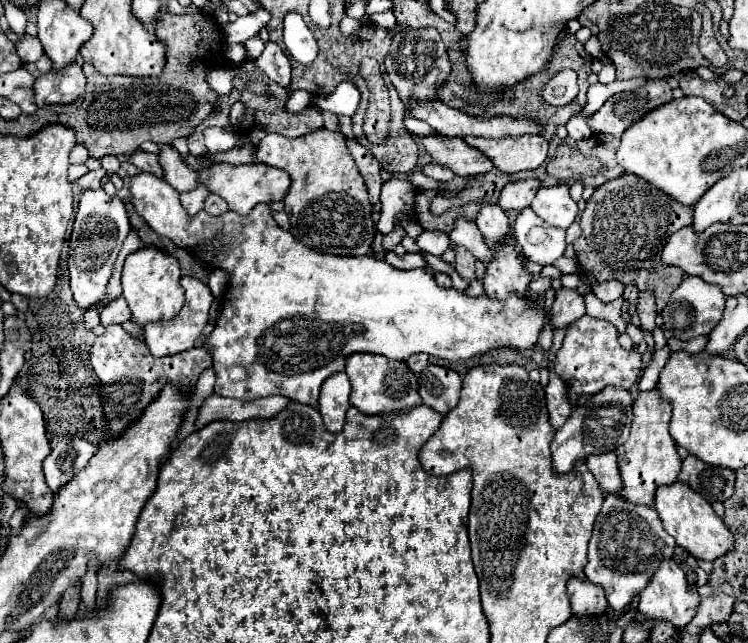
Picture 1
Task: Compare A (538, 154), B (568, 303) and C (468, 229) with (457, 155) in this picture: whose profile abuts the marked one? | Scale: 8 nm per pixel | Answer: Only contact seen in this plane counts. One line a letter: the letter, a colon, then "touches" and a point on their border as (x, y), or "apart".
A: touches (479, 150)
B: apart
C: apart

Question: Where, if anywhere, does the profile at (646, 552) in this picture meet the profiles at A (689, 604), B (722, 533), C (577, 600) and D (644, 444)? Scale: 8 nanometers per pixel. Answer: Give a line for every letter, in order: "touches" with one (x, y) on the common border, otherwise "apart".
A: touches (654, 573)
B: touches (663, 527)
C: touches (602, 589)
D: touches (632, 502)

